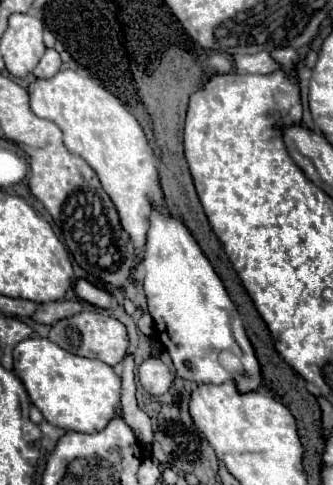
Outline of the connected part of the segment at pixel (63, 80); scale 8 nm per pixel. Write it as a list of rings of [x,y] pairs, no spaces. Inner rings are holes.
[[[61,60],[59,73],[51,79],[35,79],[35,83],[29,85],[31,109],[37,117],[53,121],[63,131],[65,147],[91,165],[105,193],[111,197],[119,221],[135,245],[135,253],[141,253],[147,239],[151,211],[155,207],[165,207],[150,117],[141,103],[133,105],[132,109],[105,89],[86,68],[78,63],[78,67],[72,68],[69,62]],[[153,195],[155,203],[149,203]]]

